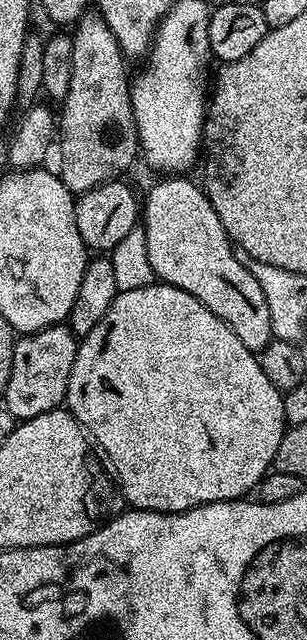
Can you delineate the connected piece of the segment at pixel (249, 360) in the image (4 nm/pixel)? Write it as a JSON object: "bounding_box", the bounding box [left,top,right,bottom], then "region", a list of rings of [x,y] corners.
{"bounding_box":[65,283,288,513],"region":[[[162,283],[137,287],[137,291],[116,293],[113,303],[109,303],[109,311],[101,315],[97,327],[93,327],[93,331],[89,331],[89,335],[79,341],[79,350],[73,359],[73,371],[69,371],[65,405],[71,416],[89,434],[90,440],[103,448],[102,456],[111,460],[110,468],[122,500],[128,501],[126,504],[130,508],[151,509],[155,513],[184,513],[186,509],[195,509],[198,505],[246,498],[250,494],[247,492],[250,489],[252,492],[274,466],[277,447],[281,447],[281,439],[288,428],[283,410],[283,393],[273,387],[273,383],[269,383],[265,371],[261,371],[258,356],[249,347],[245,347],[245,343],[241,343],[241,339],[237,339],[231,328],[217,319],[209,307],[197,303],[193,295]]]}

